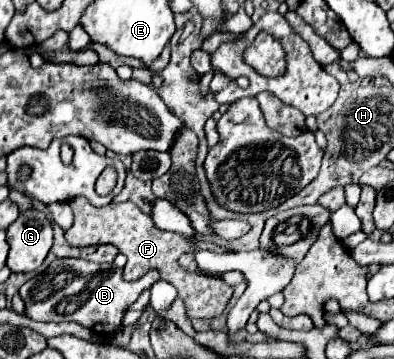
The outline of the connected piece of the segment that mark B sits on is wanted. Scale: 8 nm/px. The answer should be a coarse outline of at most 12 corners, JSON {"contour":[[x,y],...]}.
{"contour":[[57,258],[19,290],[25,316],[115,330],[157,282]]}

